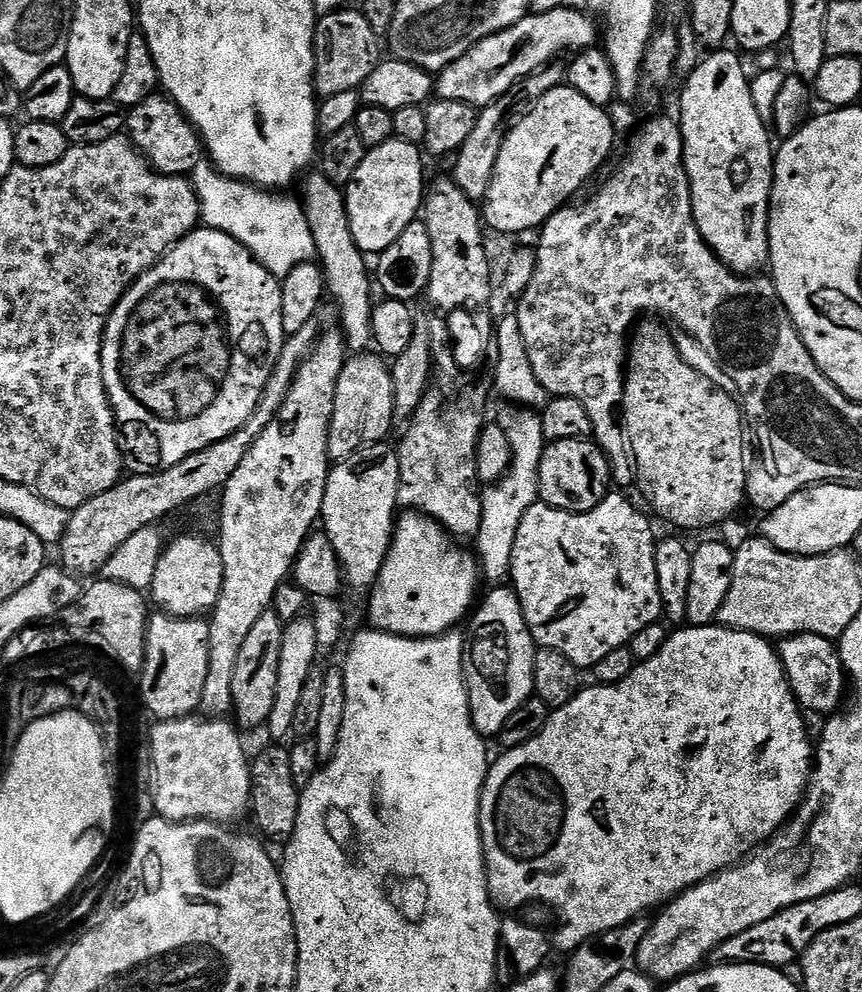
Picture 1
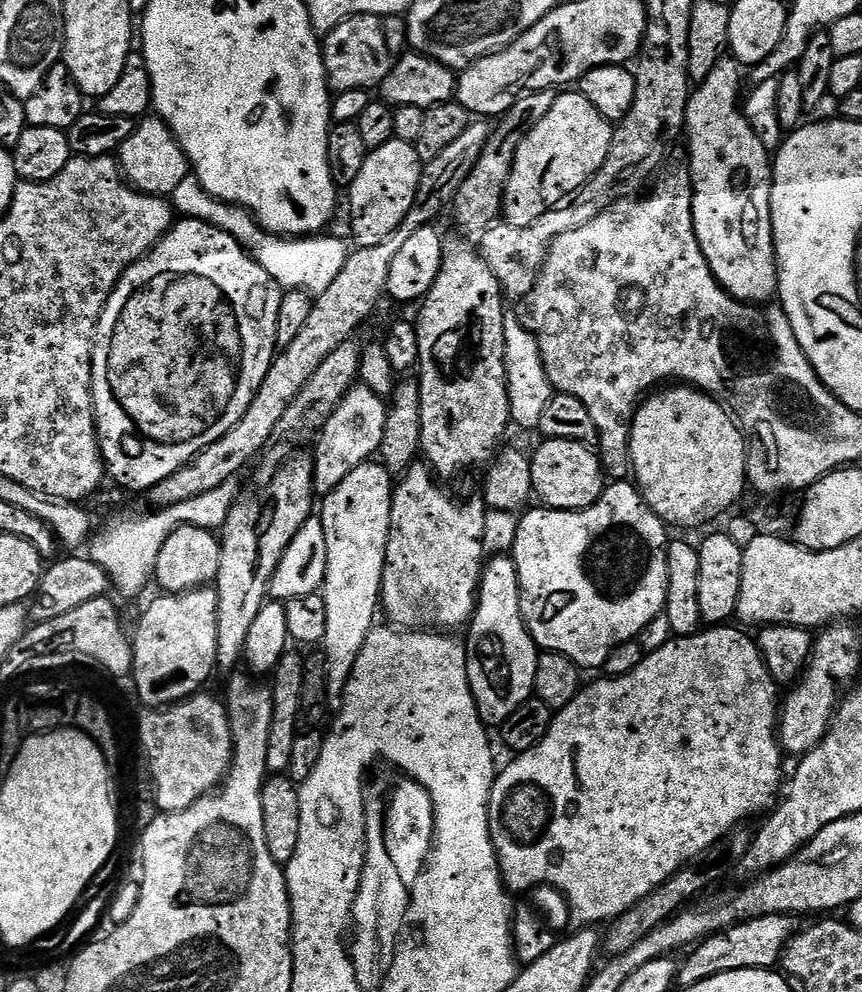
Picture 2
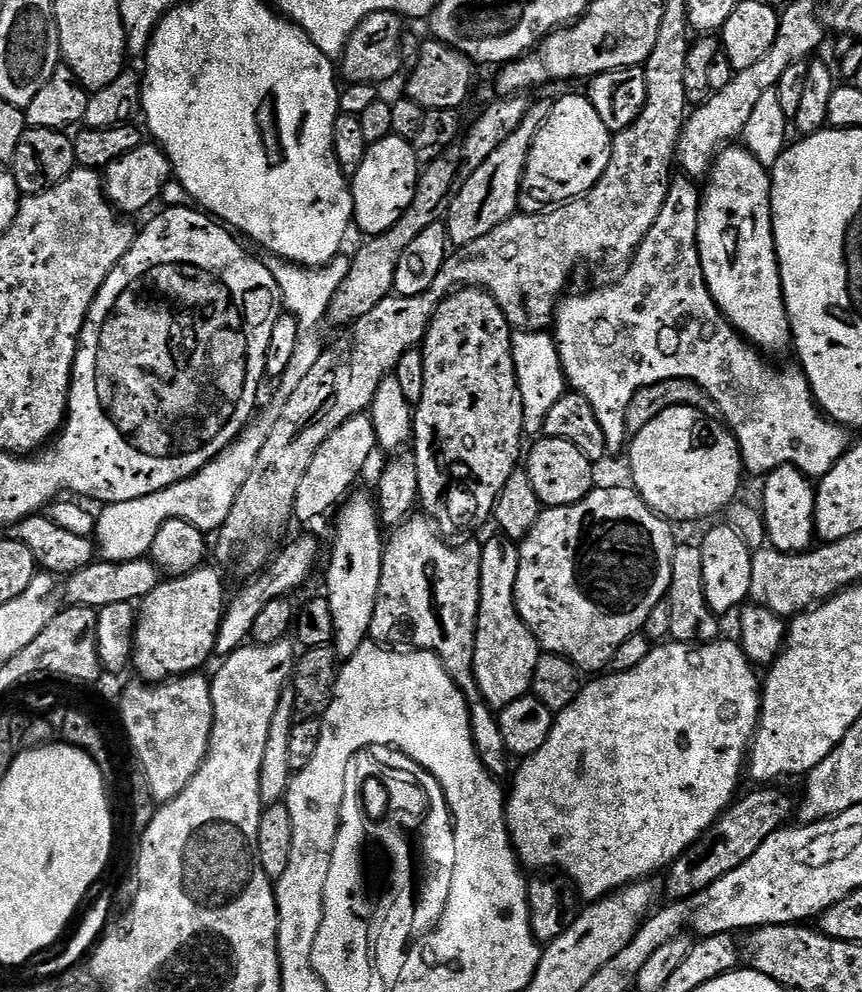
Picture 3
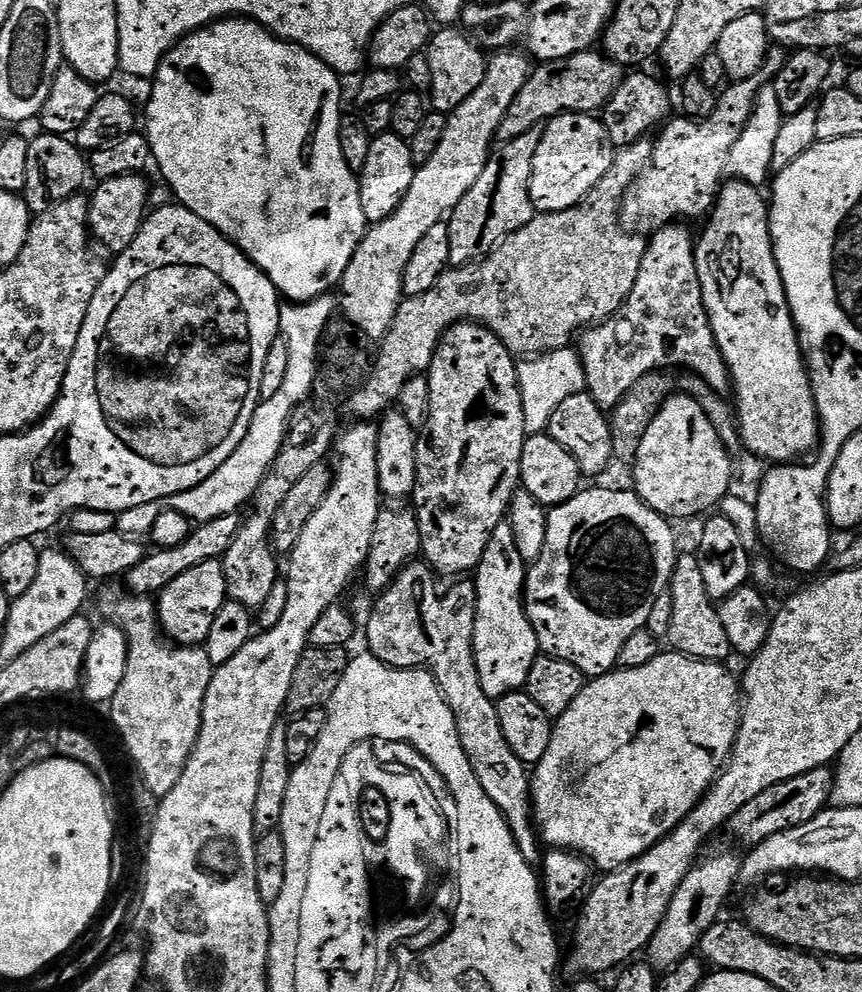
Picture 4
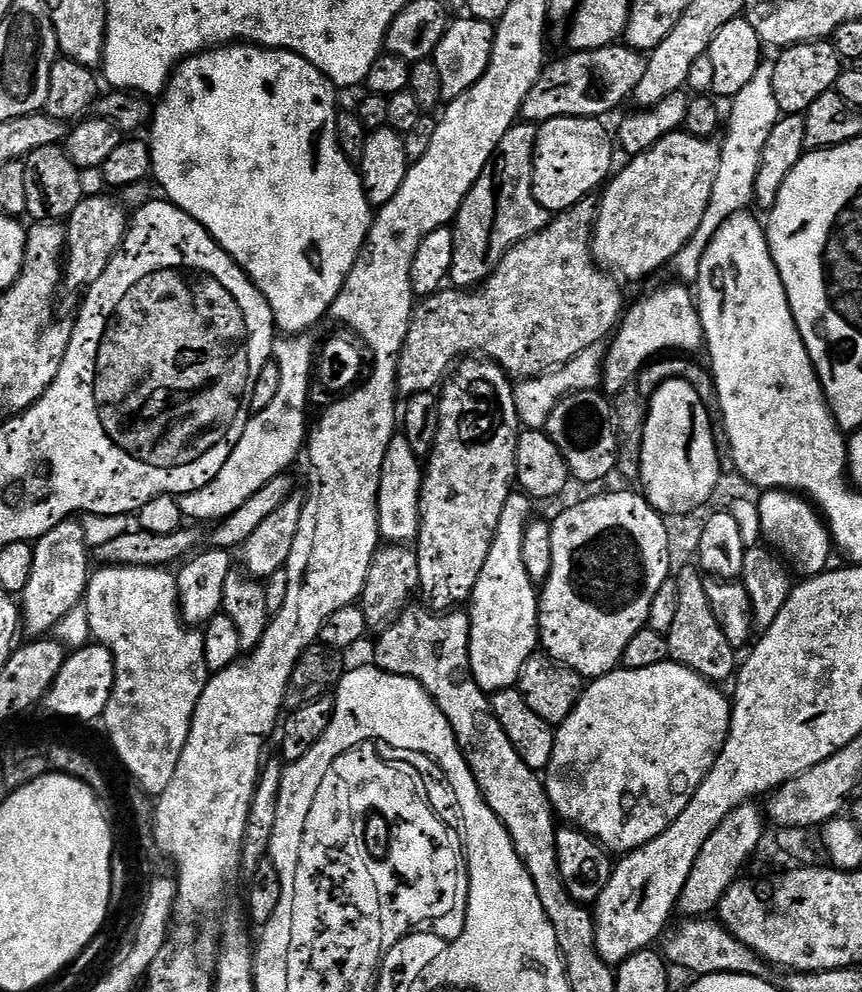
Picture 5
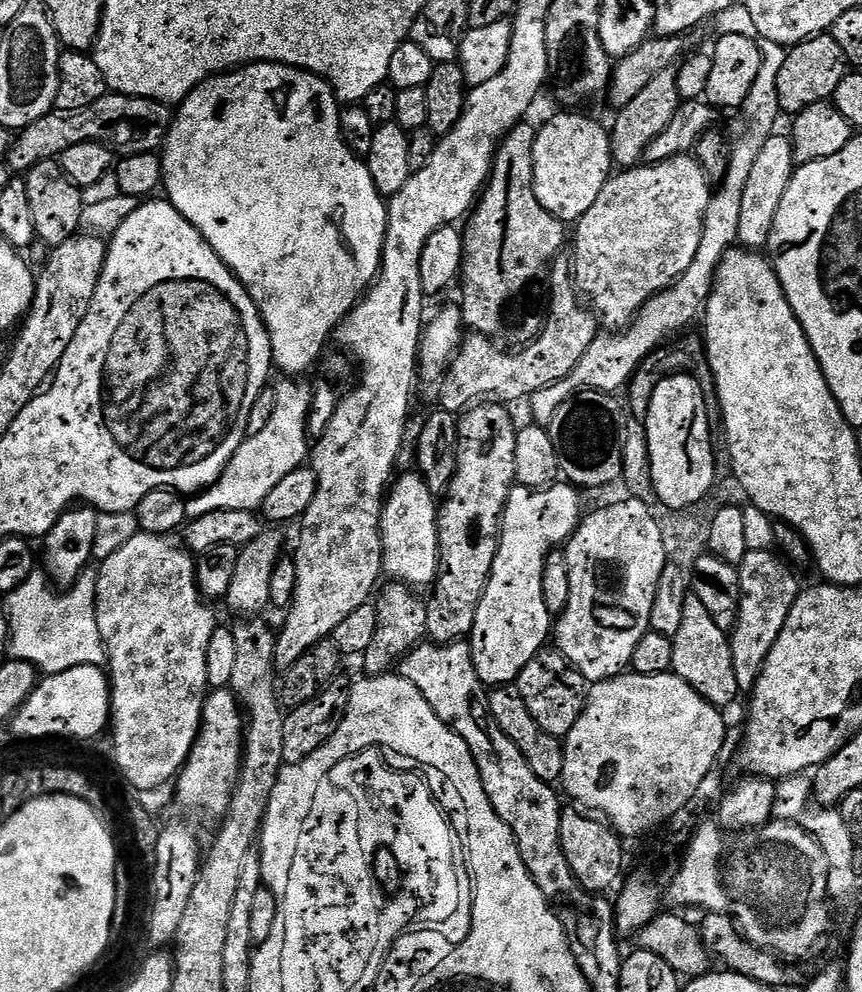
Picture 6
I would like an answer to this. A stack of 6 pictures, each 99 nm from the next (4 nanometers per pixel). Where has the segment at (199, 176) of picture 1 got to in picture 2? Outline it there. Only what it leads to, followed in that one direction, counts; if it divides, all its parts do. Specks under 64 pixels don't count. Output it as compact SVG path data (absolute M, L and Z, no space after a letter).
M192 174L179 184L178 190L172 192L170 200L181 217L205 220L207 224L213 224L215 228L221 228L226 234L233 236L243 246L245 252L258 262L258 266L262 266L262 270L266 270L266 274L270 274L270 278L278 281L284 290L299 290L309 294L326 291L330 282L338 278L342 266L350 255L350 248L336 236L313 234L303 238L289 238L267 232L248 209L215 200Z

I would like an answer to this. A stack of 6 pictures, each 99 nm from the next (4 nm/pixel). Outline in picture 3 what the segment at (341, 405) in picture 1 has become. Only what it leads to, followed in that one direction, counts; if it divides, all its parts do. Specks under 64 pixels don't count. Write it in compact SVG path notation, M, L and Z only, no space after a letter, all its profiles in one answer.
M371 415L352 416L342 422L342 426L338 426L338 430L334 430L334 434L330 434L330 438L322 442L322 446L318 446L318 454L314 454L306 475L298 485L295 519L316 520L319 516L326 515L332 507L335 509L353 491L352 483L363 474L372 451L377 451L377 448Z

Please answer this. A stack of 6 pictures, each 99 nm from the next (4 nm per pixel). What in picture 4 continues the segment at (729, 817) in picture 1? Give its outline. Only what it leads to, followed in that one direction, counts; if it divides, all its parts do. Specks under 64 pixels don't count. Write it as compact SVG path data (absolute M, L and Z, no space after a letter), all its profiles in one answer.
M671 650L661 651L658 658L654 658L654 662L646 662L646 666L638 666L638 670L626 670L625 668L617 667L611 672L607 672L604 676L597 676L589 679L585 683L584 689L578 694L578 698L574 698L574 702L570 702L570 706L565 712L558 717L555 717L552 725L552 737L550 738L550 746L546 749L546 754L542 754L542 762L534 765L534 771L530 776L530 783L532 785L532 819L536 821L536 831L540 834L540 839L548 848L565 848L567 852L577 852L578 855L584 856L586 859L591 860L593 865L601 873L607 874L616 871L618 868L624 868L627 864L633 864L639 856L646 855L652 847L659 842L659 840L666 839L688 815L700 805L700 800L708 789L711 788L717 776L720 775L725 764L728 763L728 758L732 754L732 747L736 741L736 735L740 729L740 718L742 715L742 688L730 673L724 669L725 665L720 662L713 662L710 660L696 660L692 656L683 656L680 652Z

